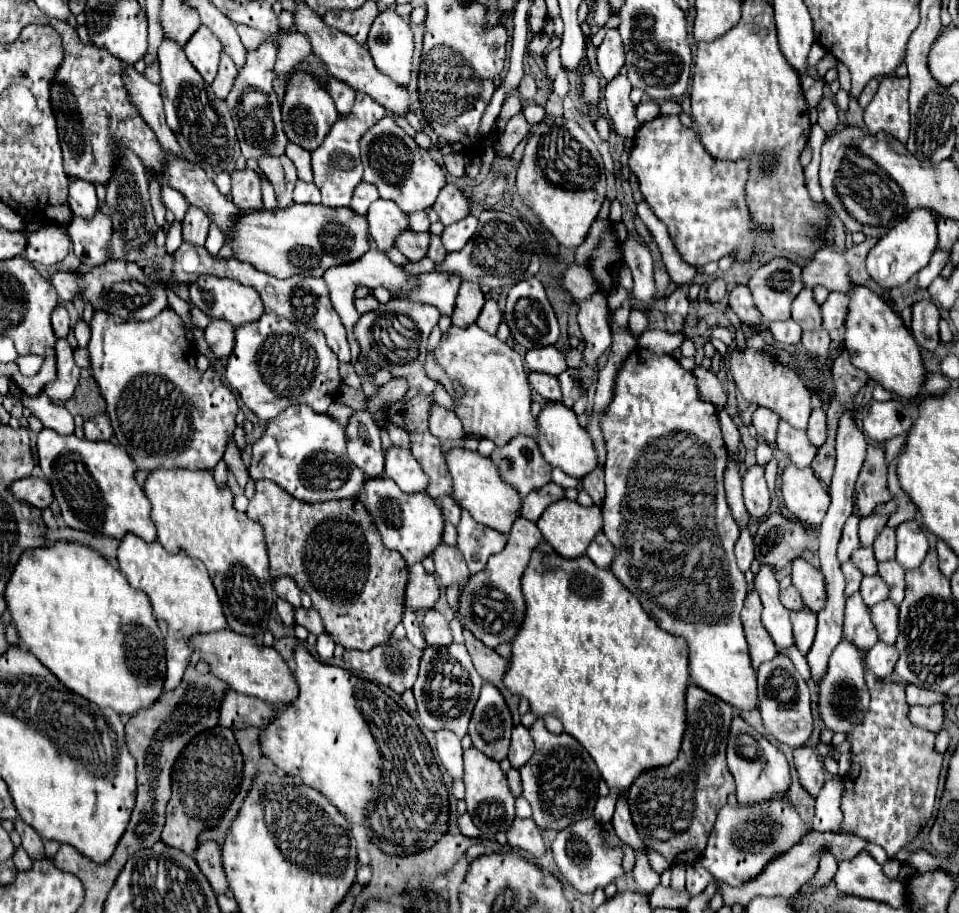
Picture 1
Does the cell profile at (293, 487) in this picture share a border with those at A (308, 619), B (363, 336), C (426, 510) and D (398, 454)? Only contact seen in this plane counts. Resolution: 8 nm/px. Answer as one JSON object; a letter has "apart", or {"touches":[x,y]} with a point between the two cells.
{"A":"apart","B":"apart","C":{"touches":[360,487]},"D":"apart"}

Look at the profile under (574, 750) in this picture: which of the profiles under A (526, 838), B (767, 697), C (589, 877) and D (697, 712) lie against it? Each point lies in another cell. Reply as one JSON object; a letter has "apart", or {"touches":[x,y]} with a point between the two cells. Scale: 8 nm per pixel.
{"A":{"touches":[537,825]},"B":"apart","C":{"touches":[573,823]},"D":"apart"}

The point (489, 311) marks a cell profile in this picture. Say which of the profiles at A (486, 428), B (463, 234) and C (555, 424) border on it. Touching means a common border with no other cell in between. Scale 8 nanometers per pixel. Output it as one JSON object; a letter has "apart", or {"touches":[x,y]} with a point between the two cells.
{"A":{"touches":[484,329]},"B":"apart","C":"apart"}

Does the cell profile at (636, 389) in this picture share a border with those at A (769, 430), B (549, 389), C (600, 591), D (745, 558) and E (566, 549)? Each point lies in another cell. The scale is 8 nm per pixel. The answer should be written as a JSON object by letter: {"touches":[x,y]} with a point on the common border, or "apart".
{"A":"apart","B":"apart","C":{"touches":[656,621]},"D":{"touches":[734,553]},"E":{"touches":[602,519]}}

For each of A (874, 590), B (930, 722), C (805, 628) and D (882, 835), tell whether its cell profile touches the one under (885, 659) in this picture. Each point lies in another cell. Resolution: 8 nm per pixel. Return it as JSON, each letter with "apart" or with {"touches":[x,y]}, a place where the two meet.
{"A":"apart","B":"apart","C":"apart","D":{"touches":[874,673]}}

